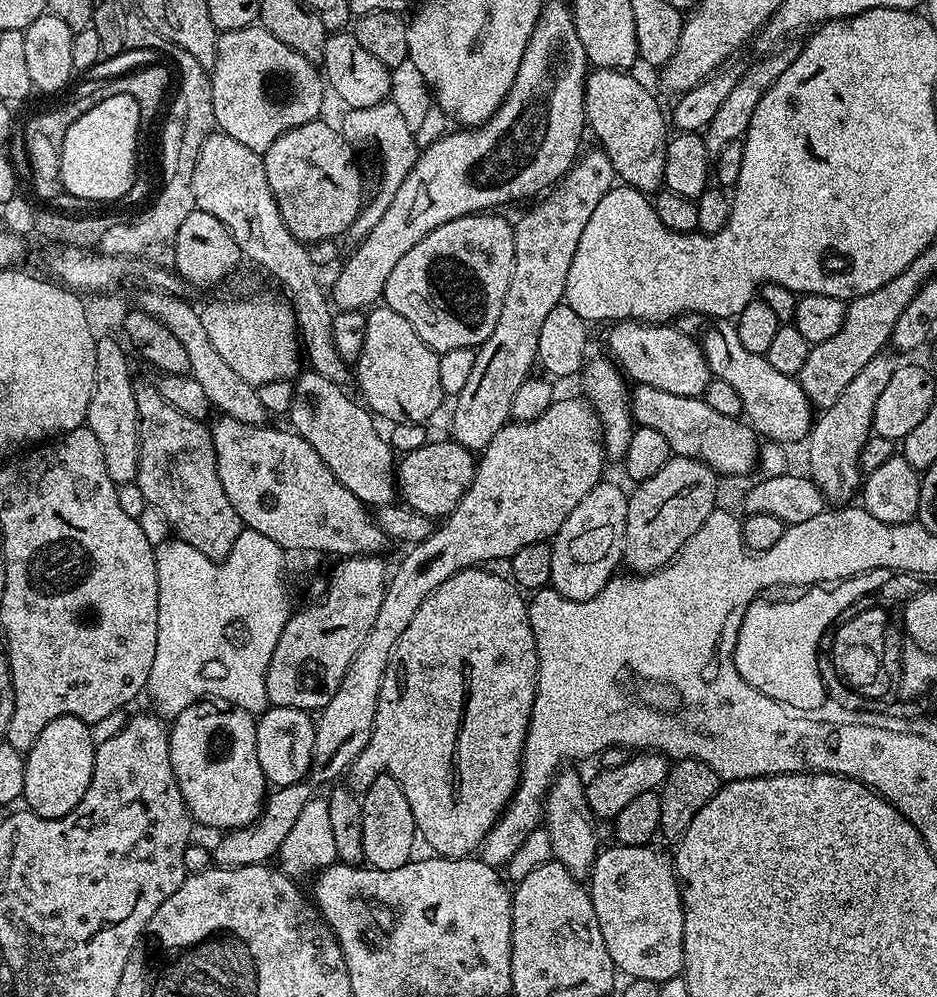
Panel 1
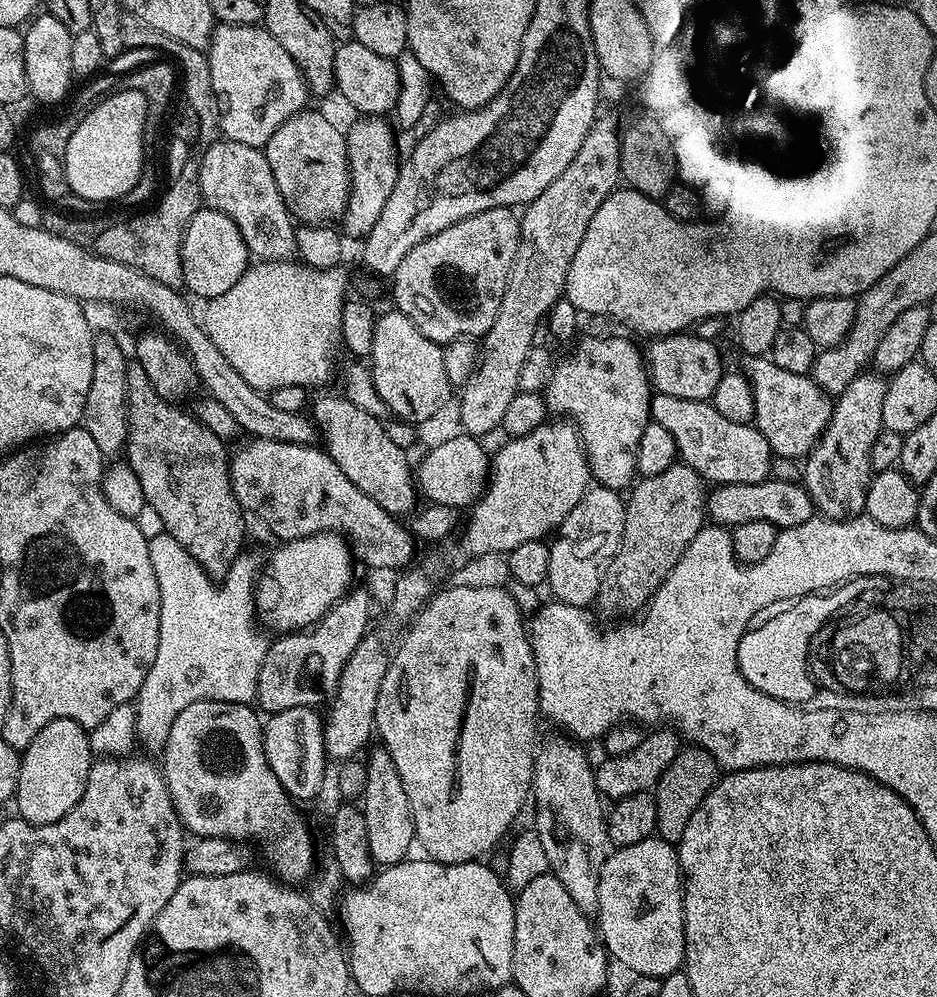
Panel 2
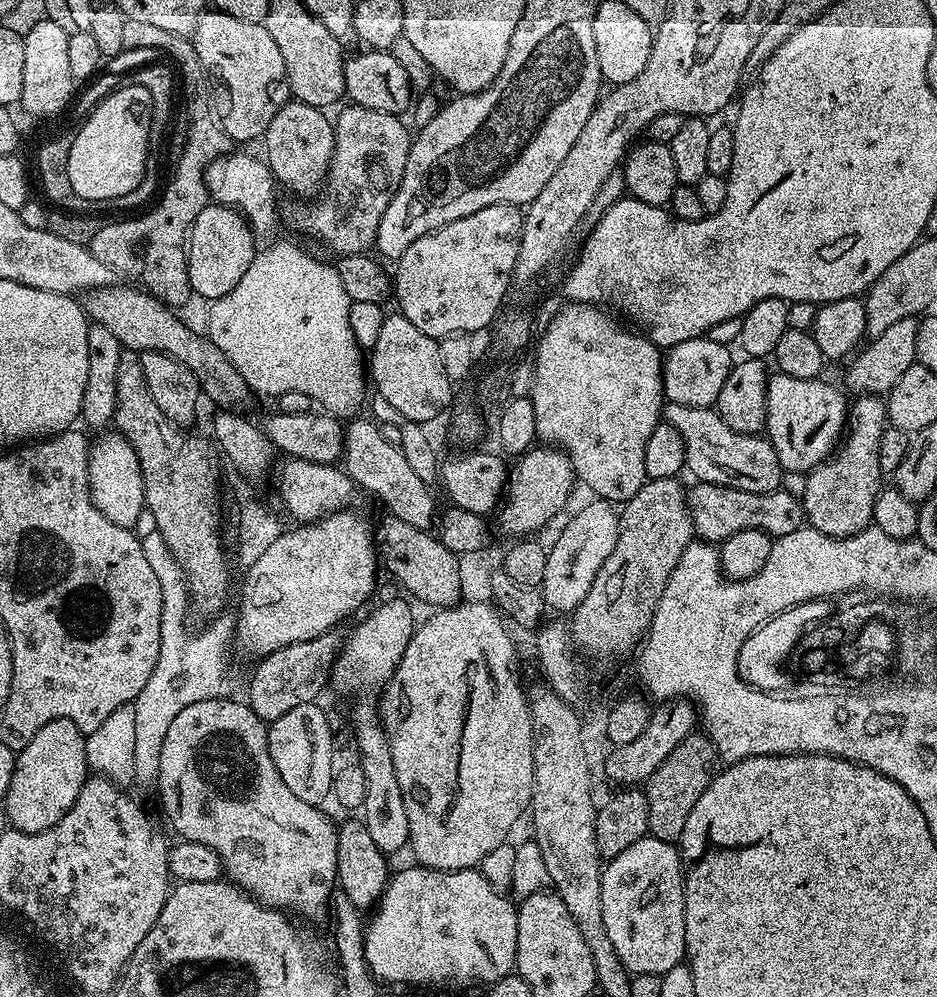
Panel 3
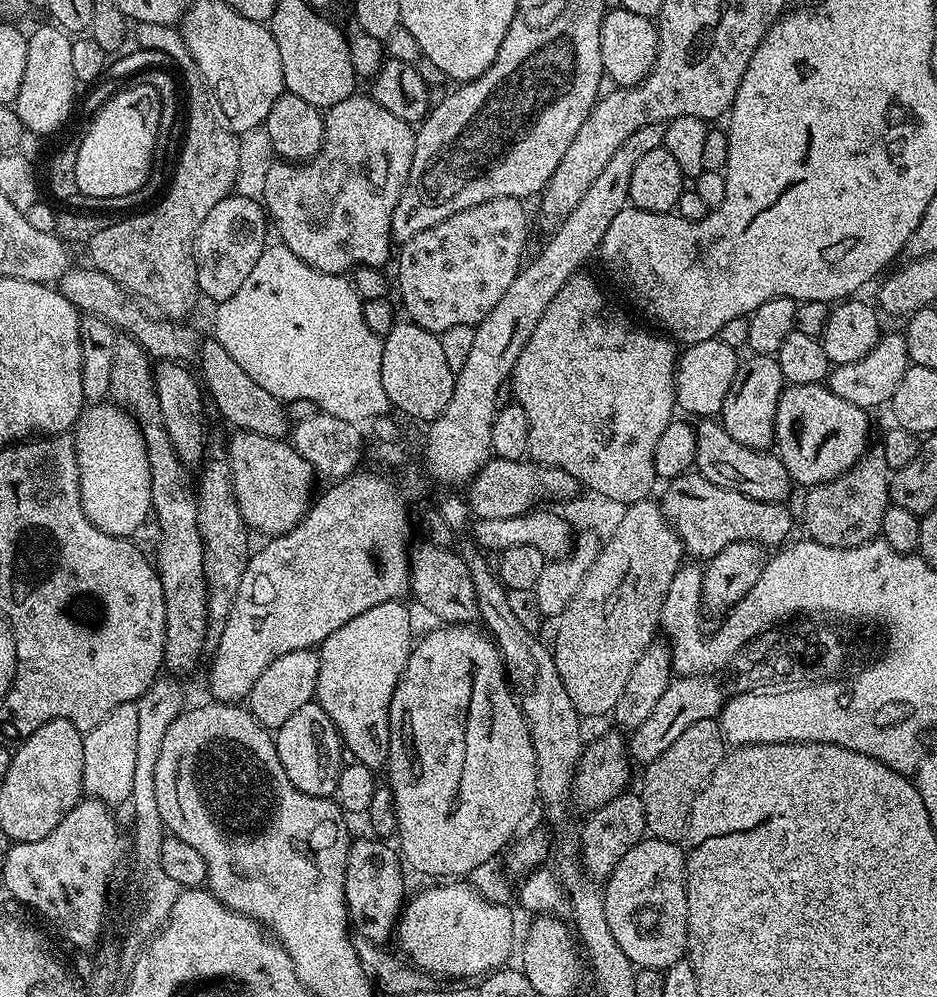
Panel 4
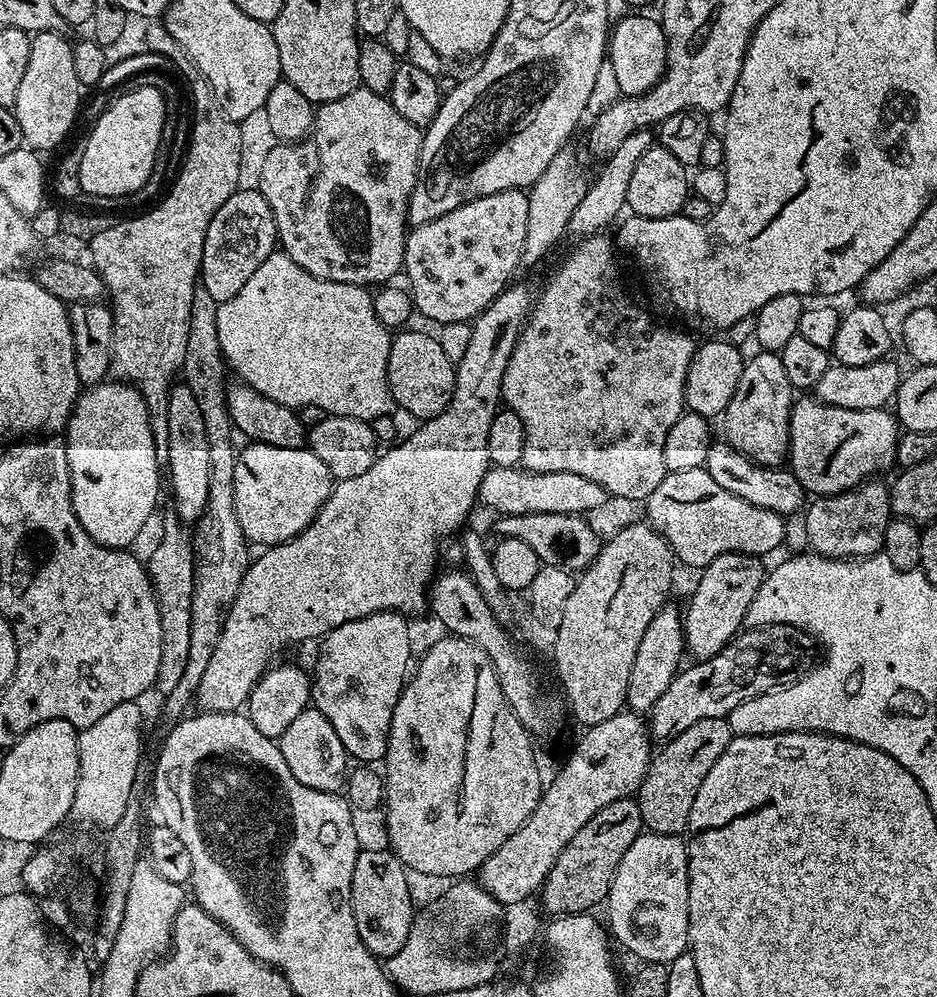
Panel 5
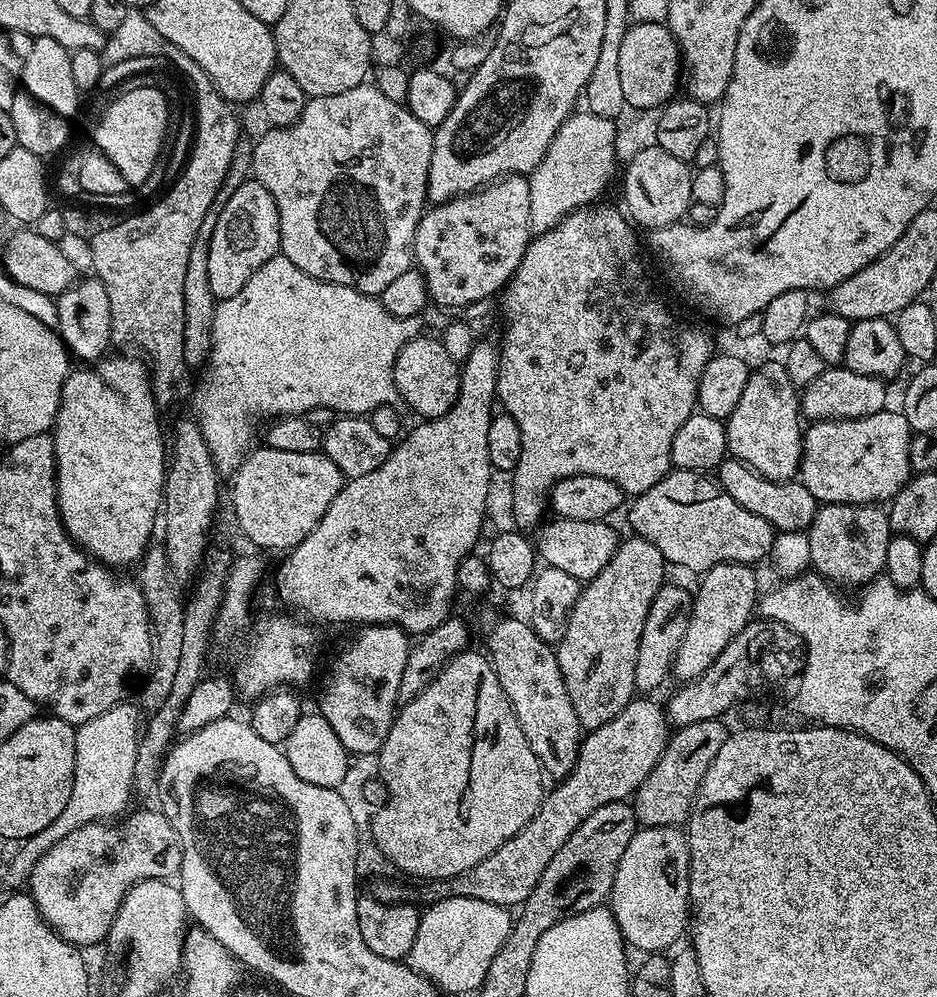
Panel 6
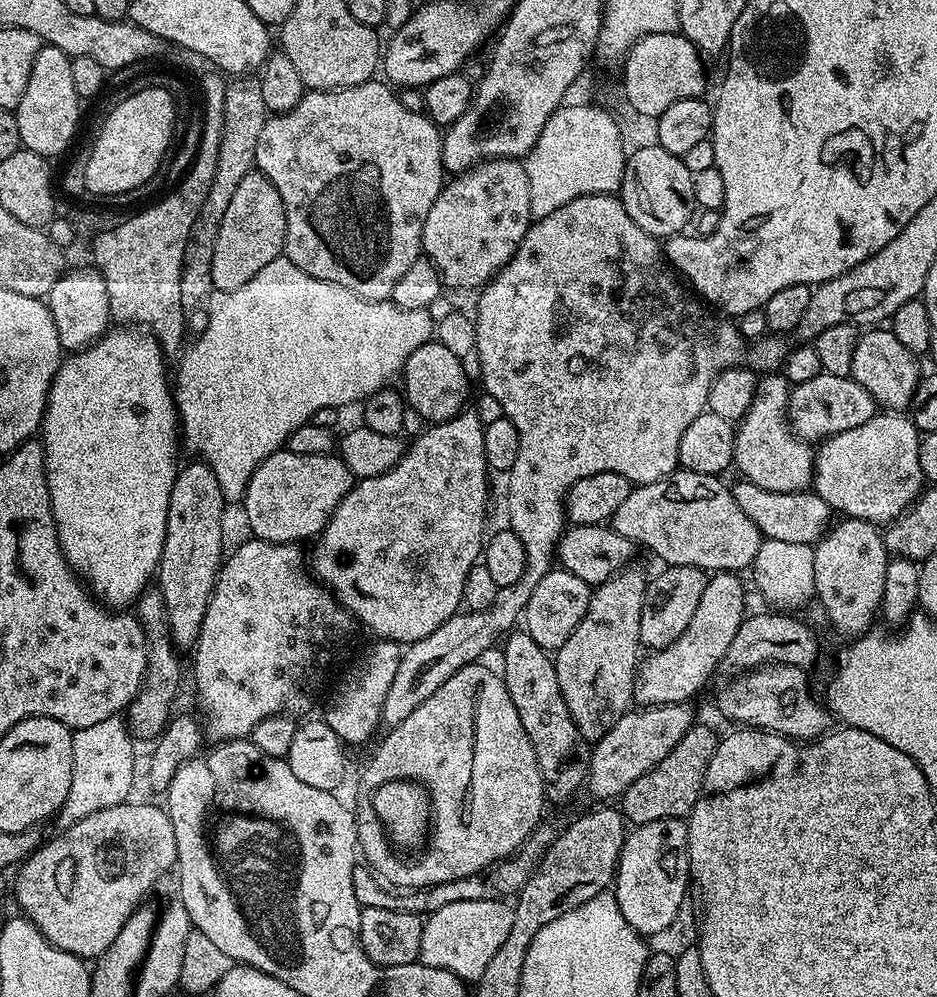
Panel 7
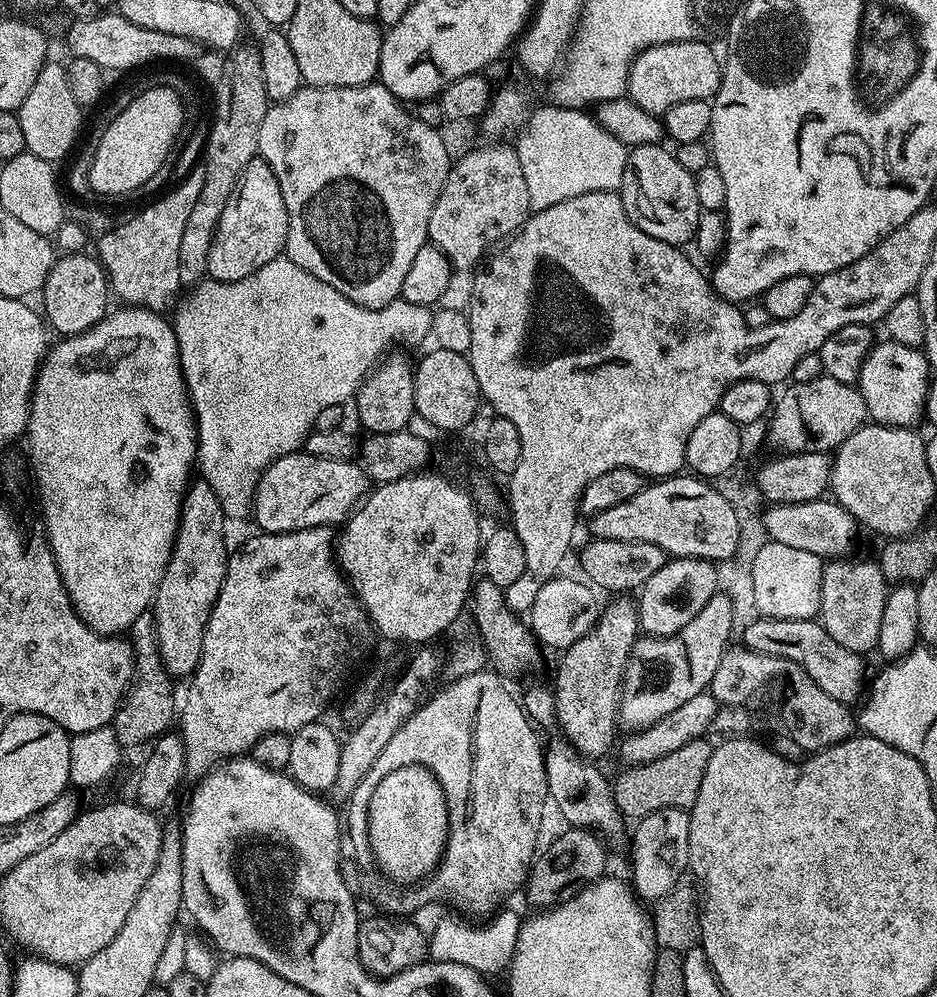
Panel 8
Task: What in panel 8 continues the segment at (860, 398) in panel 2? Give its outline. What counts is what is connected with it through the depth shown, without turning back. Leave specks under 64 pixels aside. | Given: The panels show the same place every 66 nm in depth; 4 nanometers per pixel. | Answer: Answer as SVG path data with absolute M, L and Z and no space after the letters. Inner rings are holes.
M832 558L825 563L818 619L826 634L830 634L830 638L834 638L838 646L868 654L868 651L871 653L875 649L878 642L878 630L882 627L882 606L886 606L890 584L884 579L875 559L852 559Z

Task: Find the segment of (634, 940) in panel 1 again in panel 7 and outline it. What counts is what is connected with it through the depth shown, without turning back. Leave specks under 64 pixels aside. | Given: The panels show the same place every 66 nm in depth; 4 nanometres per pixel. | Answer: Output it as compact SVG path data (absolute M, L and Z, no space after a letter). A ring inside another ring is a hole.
M667 816L658 822L646 822L633 827L624 837L620 851L620 863L614 877L614 895L622 910L622 918L634 926L634 930L645 938L664 932L676 920L684 895L690 892L690 873L688 871L688 825L683 819Z

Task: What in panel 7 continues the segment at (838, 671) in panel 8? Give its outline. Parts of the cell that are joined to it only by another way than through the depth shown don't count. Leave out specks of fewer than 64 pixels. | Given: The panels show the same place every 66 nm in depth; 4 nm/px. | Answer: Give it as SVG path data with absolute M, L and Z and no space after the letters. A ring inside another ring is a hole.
M765 610L745 615L742 626L738 626L738 634L734 634L734 642L730 642L730 650L726 650L722 664L732 674L743 674L771 663L789 664L808 670L819 652L820 644L816 641L815 634L796 614Z

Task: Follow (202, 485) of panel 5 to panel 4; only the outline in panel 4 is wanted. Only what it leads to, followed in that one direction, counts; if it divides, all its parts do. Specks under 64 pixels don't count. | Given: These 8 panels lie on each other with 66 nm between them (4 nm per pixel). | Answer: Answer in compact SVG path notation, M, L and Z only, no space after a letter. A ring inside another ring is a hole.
M161 360L155 365L152 377L166 434L170 434L170 442L180 461L185 466L196 466L203 461L206 451L206 431L204 432L206 396L202 391L201 381L194 375L193 369L191 372L188 368L191 367L175 360Z

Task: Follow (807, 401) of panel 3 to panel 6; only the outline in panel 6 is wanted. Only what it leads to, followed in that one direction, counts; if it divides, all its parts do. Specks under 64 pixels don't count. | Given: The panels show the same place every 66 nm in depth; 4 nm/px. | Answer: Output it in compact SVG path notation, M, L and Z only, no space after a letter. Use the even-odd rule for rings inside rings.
M885 410L878 414L870 414L863 416L857 420L818 420L809 423L803 429L804 433L804 449L802 450L802 458L800 459L800 470L798 479L801 484L806 486L806 490L810 490L810 494L814 494L814 498L820 504L880 504L881 502L890 502L898 494L898 490L902 490L902 486L906 486L906 482L912 479L914 473L910 466L910 442L914 435L912 427L906 422L903 411Z

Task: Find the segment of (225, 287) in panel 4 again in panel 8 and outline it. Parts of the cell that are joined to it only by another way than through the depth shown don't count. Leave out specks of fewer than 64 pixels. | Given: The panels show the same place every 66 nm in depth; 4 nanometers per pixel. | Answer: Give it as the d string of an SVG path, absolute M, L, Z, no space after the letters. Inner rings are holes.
M254 159L242 170L234 194L230 194L230 202L226 202L222 218L218 218L210 246L208 276L222 282L238 282L281 255L287 242L288 215L286 202L282 202L282 186L278 186L278 178L274 178L274 170L265 160Z

